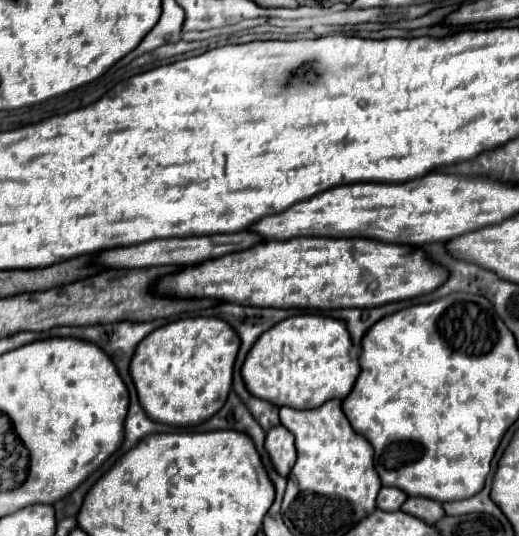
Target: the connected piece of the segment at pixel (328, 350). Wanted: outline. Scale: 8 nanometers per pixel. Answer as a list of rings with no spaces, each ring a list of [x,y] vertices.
[[[300,314],[278,322],[256,340],[242,364],[242,378],[252,396],[298,410],[322,406],[332,398],[346,398],[358,374],[358,354],[346,324],[318,314]]]

